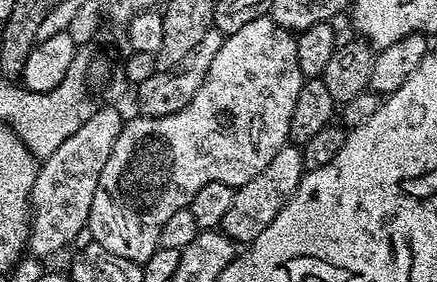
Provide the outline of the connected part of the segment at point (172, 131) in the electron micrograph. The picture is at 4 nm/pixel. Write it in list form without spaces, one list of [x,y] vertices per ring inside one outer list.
[[[268,16],[251,20],[251,24],[243,24],[243,28],[239,28],[239,32],[226,37],[225,43],[221,45],[219,53],[215,56],[215,61],[211,63],[211,68],[207,68],[207,76],[201,81],[200,88],[189,97],[189,101],[184,106],[180,106],[179,109],[167,116],[158,118],[136,116],[137,118],[131,119],[130,122],[128,119],[121,127],[119,140],[115,140],[115,148],[111,148],[111,156],[107,156],[107,164],[103,164],[103,176],[99,176],[99,184],[95,188],[95,200],[91,200],[91,216],[87,227],[88,237],[92,241],[98,242],[103,248],[107,248],[107,252],[115,252],[115,256],[123,256],[123,260],[143,264],[157,251],[159,232],[163,232],[163,224],[167,224],[167,220],[175,212],[188,208],[195,192],[199,192],[199,188],[204,188],[206,184],[212,182],[236,188],[247,184],[247,180],[252,180],[254,176],[259,176],[259,172],[263,172],[263,168],[267,168],[267,164],[271,164],[275,152],[279,152],[281,147],[290,141],[288,128],[291,125],[291,116],[295,109],[295,102],[299,99],[299,90],[303,81],[299,60],[295,56],[296,47],[297,39],[294,31],[283,29]]]

